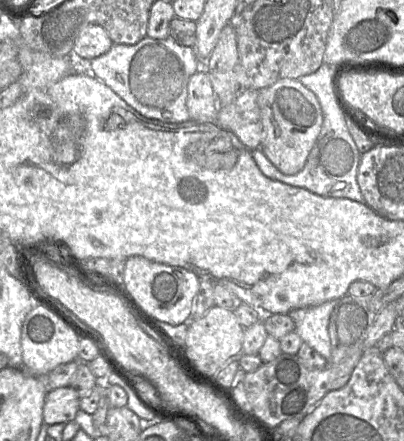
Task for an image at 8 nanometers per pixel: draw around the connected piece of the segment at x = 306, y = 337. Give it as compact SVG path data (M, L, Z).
M330 300L318 306L295 309L288 313L295 324L294 332L326 360L331 356L328 325L336 303L337 300Z

